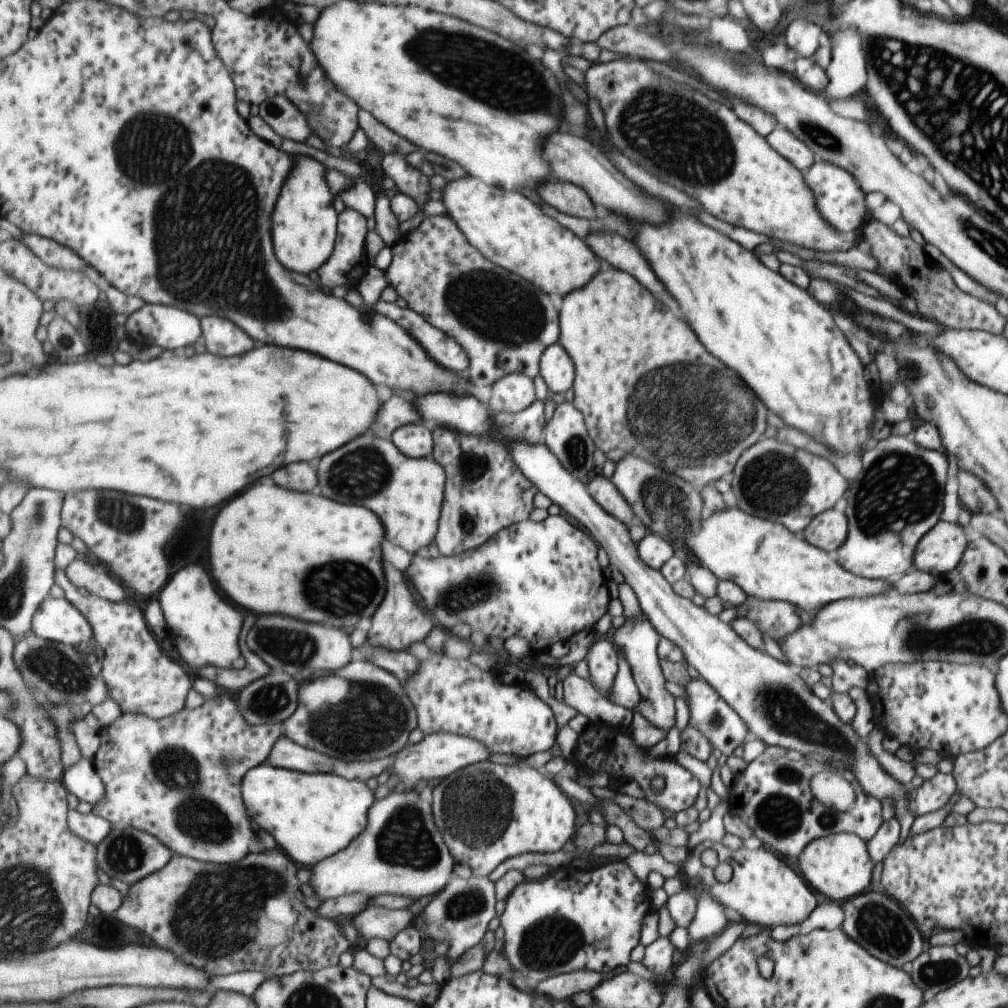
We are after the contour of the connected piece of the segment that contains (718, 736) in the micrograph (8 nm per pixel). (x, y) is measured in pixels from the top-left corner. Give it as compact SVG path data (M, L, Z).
M692 675L682 686L686 694L688 710L687 727L697 729L708 742L710 750L719 750L723 756L729 756L737 746L743 746L749 738L748 727L743 718L719 695L719 693L701 677Z

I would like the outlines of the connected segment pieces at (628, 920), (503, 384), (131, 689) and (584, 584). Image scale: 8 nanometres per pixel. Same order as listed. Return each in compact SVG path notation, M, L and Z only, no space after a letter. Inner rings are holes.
M623 861L607 863L600 867L590 868L584 874L579 873L579 878L574 877L555 880L553 876L547 877L544 880L525 879L523 882L515 887L505 900L505 911L501 917L501 926L504 929L504 945L503 952L508 956L511 964L514 966L515 971L519 975L526 978L529 983L536 989L538 984L549 977L554 977L563 972L575 971L593 971L601 973L605 976L610 976L619 971L619 966L625 966L629 962L629 952L631 948L639 942L639 930L641 930L641 918L647 914L649 910L649 900L645 894L645 886L633 874L633 871Z
M514 372L494 384L489 404L500 414L518 413L529 408L536 400L532 378L524 372Z
M73 583L67 584L64 592L66 599L92 624L93 639L104 650L99 676L104 677L111 696L124 710L123 713L164 719L186 708L195 680L191 680L179 662L173 662L161 651L160 640L150 629L144 612L131 602L114 603L91 593L81 594Z
M549 515L538 522L526 520L512 524L483 546L455 556L439 555L433 560L425 552L419 552L412 557L405 574L420 594L435 627L443 626L450 632L457 624L467 622L471 632L482 632L489 638L495 636L503 642L511 637L523 637L533 650L547 650L559 640L569 643L573 634L593 627L609 612L611 594L606 587L608 578L597 560L597 543L565 516Z

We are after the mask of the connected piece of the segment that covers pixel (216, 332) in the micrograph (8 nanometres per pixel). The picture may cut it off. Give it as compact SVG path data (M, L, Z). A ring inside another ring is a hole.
M204 316L200 321L207 352L221 356L237 356L253 350L253 337L227 317Z

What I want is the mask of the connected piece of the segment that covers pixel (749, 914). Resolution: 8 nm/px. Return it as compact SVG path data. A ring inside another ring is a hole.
M704 840L688 850L681 866L685 878L695 880L698 890L704 890L722 907L731 908L733 912L740 914L745 923L759 924L766 930L780 925L800 924L815 906L815 898L805 886L805 882L801 882L801 878L789 866L785 866L775 854L771 854L763 846L757 849L747 849L743 846L729 849L720 842ZM706 848L715 850L718 862L731 866L732 874L728 882L717 882L712 869L701 866L699 854Z

